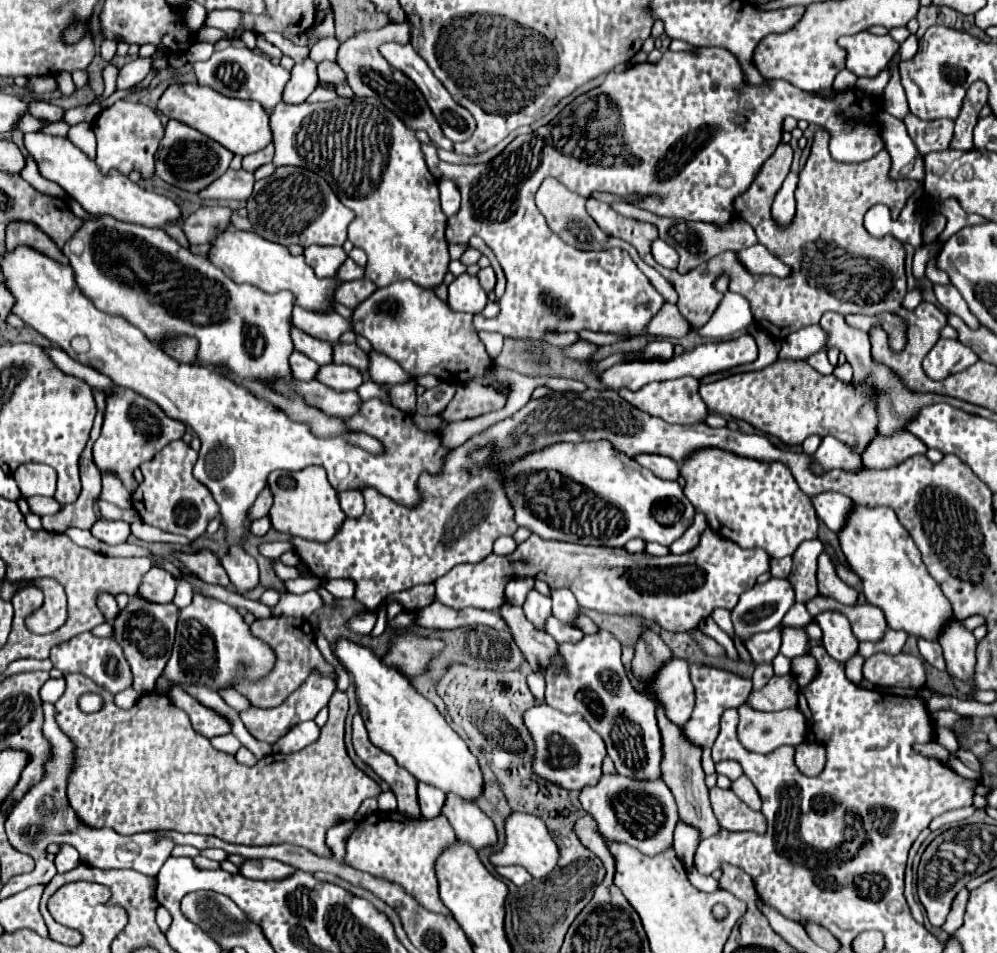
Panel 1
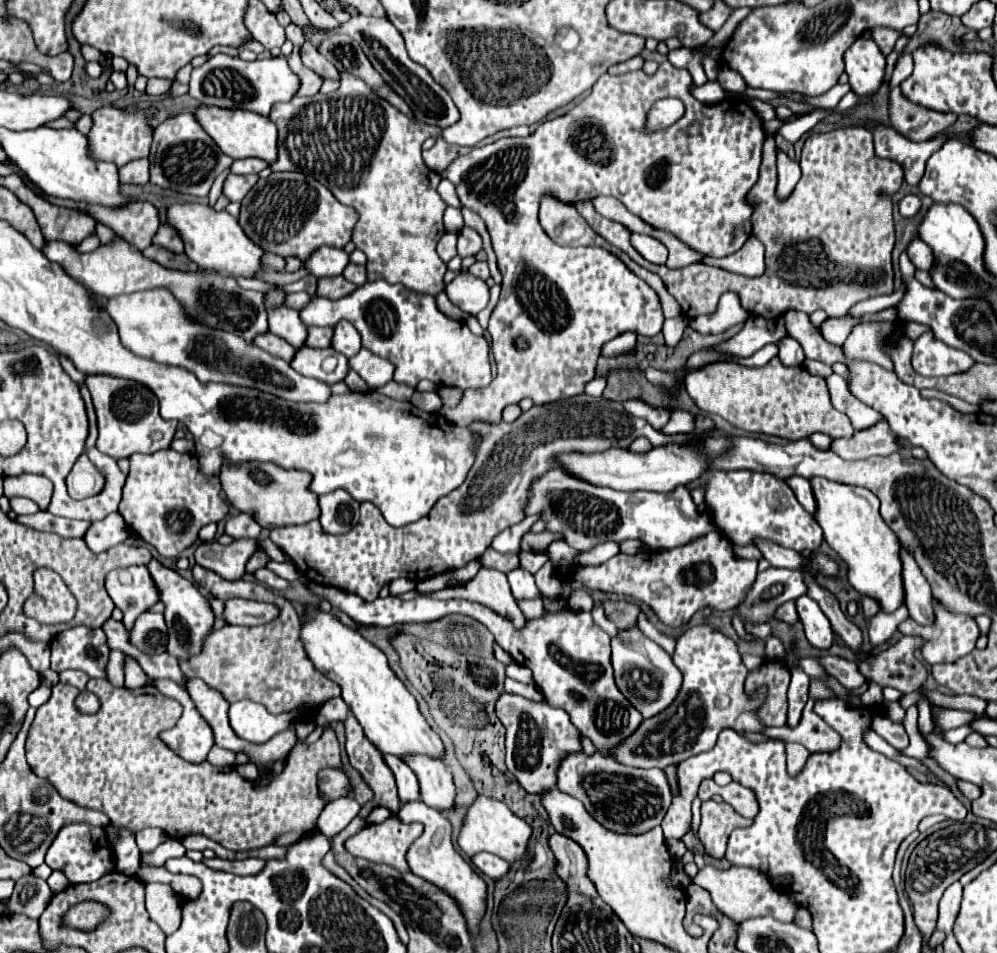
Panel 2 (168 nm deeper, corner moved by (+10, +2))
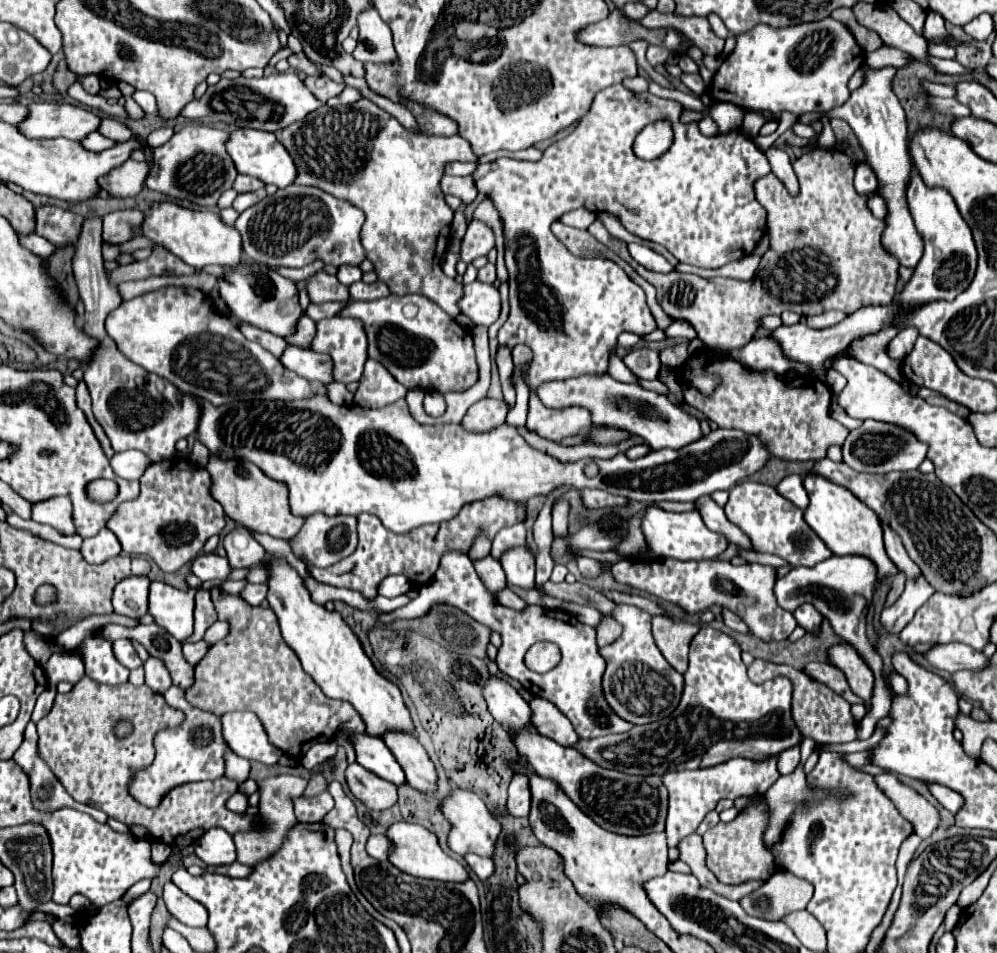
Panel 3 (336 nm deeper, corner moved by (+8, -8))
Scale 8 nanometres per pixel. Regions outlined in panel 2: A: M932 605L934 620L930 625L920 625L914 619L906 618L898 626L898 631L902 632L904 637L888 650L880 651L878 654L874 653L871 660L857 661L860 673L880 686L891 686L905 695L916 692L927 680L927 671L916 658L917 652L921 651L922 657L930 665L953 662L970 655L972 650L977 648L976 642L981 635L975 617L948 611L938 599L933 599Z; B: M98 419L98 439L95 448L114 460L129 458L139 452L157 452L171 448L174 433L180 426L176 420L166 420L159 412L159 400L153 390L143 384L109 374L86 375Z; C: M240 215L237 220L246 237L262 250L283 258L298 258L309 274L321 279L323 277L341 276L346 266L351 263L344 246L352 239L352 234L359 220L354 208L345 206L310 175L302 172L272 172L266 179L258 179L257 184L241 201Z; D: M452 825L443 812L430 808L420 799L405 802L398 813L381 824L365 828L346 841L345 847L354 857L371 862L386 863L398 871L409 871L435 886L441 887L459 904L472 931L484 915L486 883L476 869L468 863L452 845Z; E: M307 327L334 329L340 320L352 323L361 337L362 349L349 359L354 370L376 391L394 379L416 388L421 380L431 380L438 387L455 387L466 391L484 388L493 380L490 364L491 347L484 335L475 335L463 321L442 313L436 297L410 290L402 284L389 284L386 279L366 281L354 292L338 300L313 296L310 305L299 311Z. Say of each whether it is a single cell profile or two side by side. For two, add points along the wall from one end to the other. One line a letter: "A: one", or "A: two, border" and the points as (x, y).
A: two, border (904, 635), (921, 636), (925, 640), (921, 650)
B: one
C: two, border (343, 249), (324, 245), (316, 249), (303, 265)
D: two, border (395, 814), (399, 821), (422, 824), (421, 833), (405, 851), (409, 870)
E: two, border (363, 348), (366, 347), (387, 359), (394, 367), (393, 378)

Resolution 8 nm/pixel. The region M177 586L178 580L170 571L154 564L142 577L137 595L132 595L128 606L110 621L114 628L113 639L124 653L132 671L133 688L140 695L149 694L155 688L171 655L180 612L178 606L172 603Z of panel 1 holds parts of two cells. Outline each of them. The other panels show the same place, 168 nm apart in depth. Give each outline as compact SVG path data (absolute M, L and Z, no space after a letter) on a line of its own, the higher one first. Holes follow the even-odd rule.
M156 563L142 577L142 582L137 590L137 595L145 600L166 604L172 602L176 595L178 580L170 571L159 567Z
M132 595L127 605L110 621L114 628L113 639L120 645L131 668L134 690L140 695L149 694L157 685L157 680L171 655L180 609L172 602L158 604L145 600L140 595Z

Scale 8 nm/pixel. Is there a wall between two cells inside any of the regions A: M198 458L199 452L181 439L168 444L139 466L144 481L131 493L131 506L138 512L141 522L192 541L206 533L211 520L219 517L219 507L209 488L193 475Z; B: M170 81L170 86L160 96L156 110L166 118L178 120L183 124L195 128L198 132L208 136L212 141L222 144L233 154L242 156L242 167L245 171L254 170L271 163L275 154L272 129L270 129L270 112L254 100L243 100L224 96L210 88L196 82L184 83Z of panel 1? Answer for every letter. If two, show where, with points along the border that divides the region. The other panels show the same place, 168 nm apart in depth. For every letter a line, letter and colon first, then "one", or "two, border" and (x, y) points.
A: one
B: two, border (272, 143), (270, 142), (242, 157)

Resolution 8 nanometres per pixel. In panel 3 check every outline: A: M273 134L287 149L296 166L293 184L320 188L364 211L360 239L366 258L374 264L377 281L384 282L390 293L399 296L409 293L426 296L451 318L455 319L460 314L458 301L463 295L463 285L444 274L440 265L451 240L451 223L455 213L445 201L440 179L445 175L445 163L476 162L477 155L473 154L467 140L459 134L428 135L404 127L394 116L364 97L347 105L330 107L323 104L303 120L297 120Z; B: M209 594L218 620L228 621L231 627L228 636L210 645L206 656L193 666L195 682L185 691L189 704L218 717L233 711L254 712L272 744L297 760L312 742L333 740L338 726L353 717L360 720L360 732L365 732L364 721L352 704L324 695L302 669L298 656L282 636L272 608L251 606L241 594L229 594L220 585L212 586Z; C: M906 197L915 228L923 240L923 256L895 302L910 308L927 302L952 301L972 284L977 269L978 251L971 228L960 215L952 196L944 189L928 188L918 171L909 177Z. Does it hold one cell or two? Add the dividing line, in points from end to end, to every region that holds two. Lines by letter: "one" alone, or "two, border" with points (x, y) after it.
A: one
B: one
C: one

